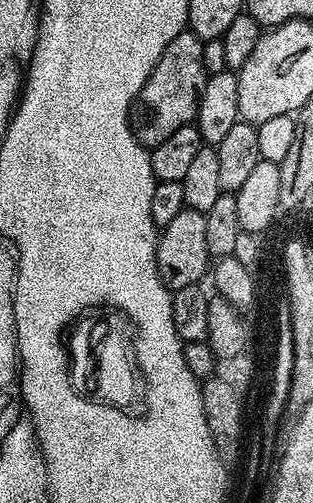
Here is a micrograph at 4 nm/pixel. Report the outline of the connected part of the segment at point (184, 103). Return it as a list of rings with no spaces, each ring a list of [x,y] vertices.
[[[192,30],[181,31],[171,44],[159,56],[159,64],[155,64],[155,72],[143,84],[131,111],[131,125],[137,139],[147,148],[159,145],[171,132],[181,126],[190,125],[196,119],[197,105],[205,87],[207,77],[203,65],[203,50],[205,42],[198,38]]]

